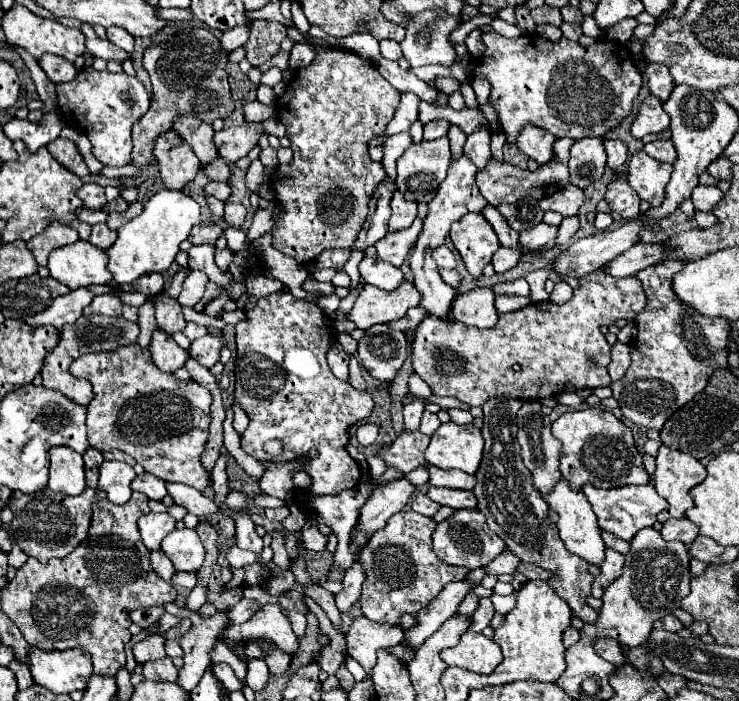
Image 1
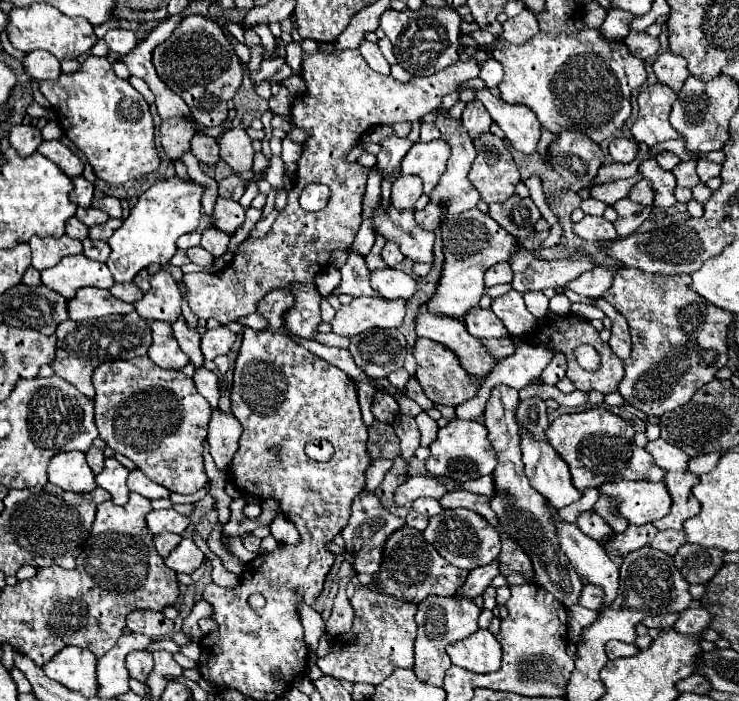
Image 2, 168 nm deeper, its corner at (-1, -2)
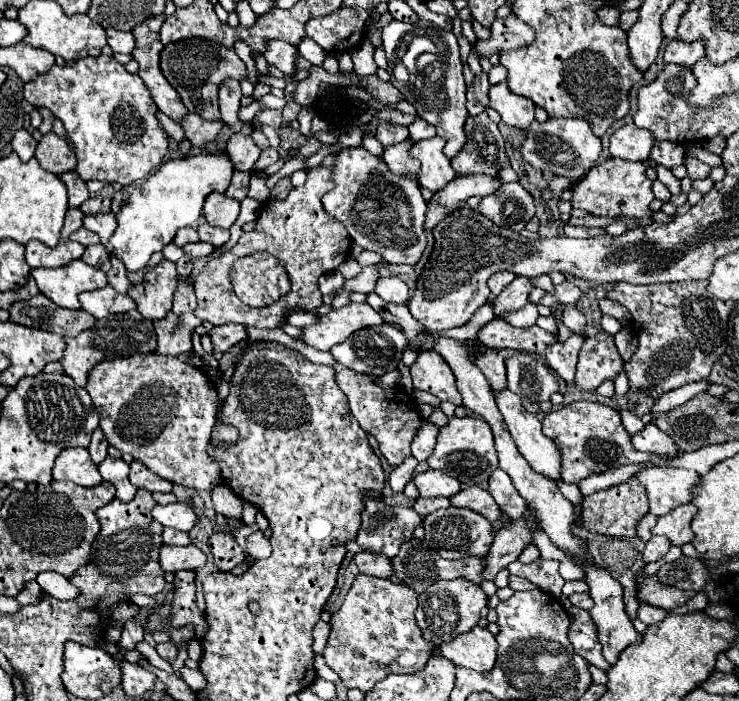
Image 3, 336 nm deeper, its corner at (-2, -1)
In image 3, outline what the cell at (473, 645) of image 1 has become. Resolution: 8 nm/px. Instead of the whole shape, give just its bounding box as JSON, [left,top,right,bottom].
[442,626,498,672]

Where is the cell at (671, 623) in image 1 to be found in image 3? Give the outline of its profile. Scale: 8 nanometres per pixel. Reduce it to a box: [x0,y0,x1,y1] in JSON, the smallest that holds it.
[638,604,670,626]

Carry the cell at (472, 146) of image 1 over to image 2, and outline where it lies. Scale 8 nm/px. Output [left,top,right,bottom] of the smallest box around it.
[461,99,491,139]

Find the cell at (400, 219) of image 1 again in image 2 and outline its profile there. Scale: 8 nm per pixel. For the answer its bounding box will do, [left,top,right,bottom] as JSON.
[391,173,423,209]

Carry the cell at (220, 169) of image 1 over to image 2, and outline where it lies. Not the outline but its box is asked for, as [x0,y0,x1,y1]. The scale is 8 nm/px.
[191,133,219,165]

